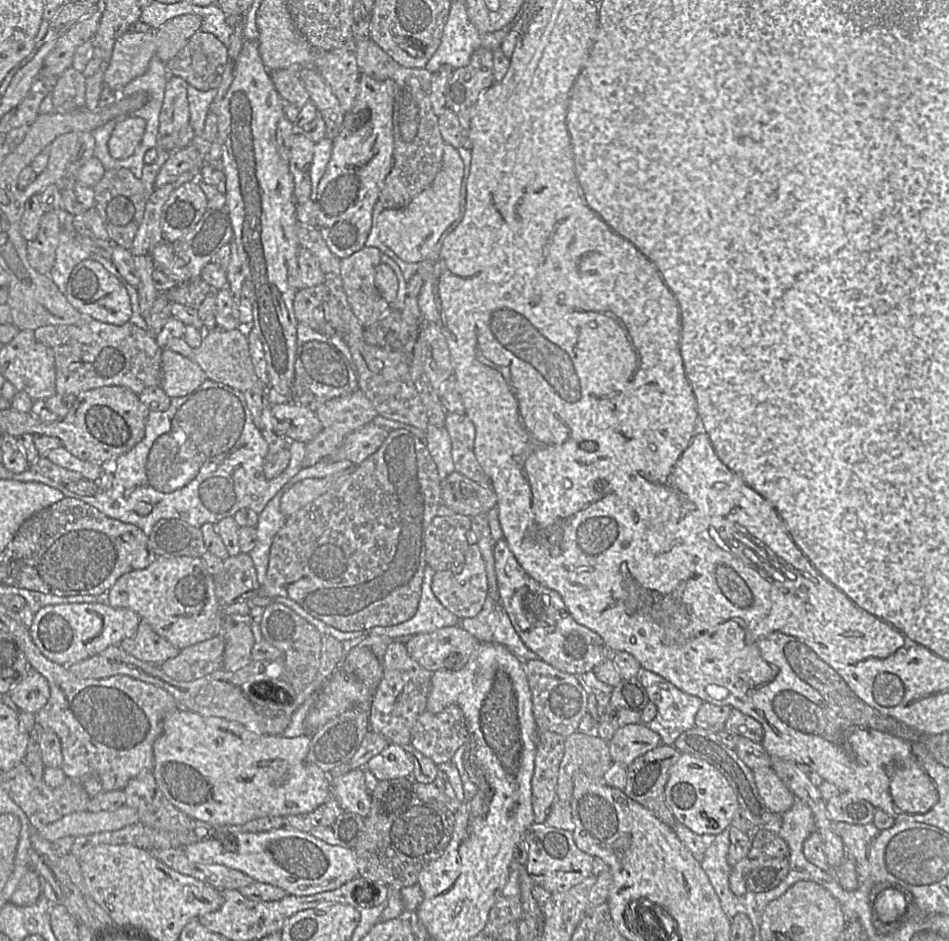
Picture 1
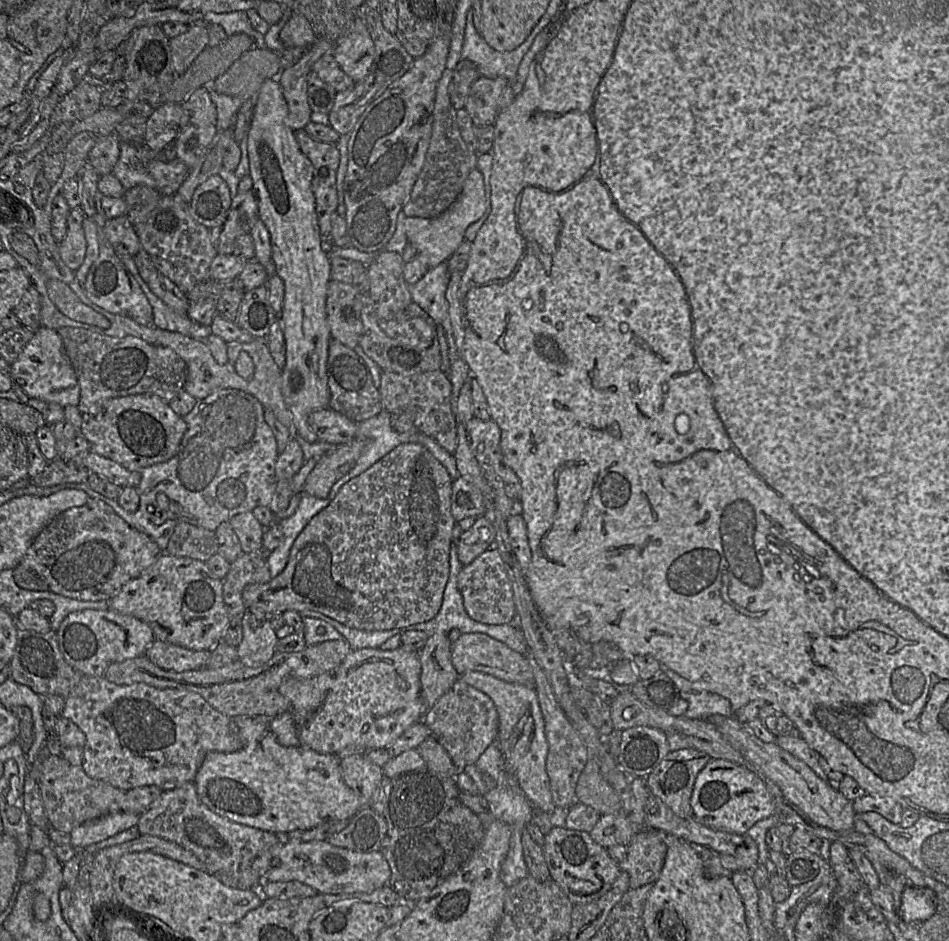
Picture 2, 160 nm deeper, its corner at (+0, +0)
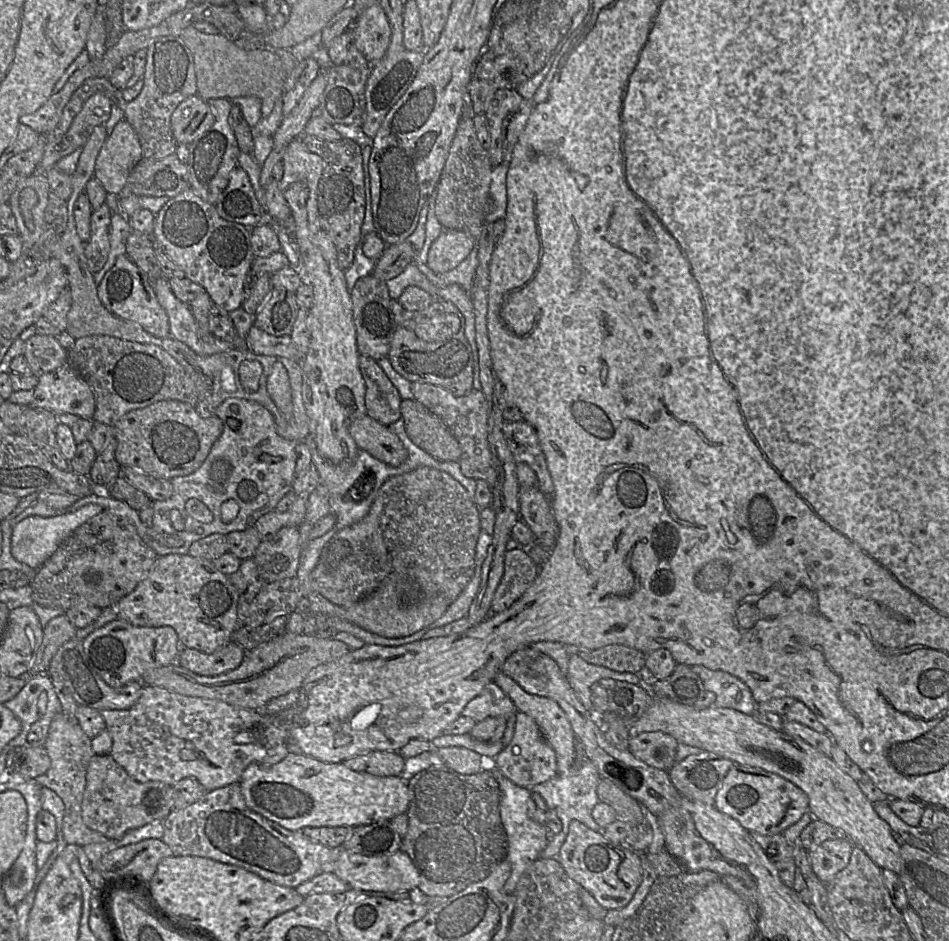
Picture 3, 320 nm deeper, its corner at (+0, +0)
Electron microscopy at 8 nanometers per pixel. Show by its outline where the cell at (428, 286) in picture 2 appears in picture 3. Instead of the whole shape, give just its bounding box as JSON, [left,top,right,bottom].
[413,250,478,292]

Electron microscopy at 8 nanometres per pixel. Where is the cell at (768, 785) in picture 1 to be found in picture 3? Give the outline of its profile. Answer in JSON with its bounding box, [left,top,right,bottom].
[628,671,903,875]

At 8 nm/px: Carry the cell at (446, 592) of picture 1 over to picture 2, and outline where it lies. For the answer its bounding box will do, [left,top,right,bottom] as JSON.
[457,547,516,625]

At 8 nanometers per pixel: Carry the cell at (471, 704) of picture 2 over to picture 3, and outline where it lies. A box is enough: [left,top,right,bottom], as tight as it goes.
[461,682,517,723]

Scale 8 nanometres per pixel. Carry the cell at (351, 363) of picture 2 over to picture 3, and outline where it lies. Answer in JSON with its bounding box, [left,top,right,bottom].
[360,355,402,426]

